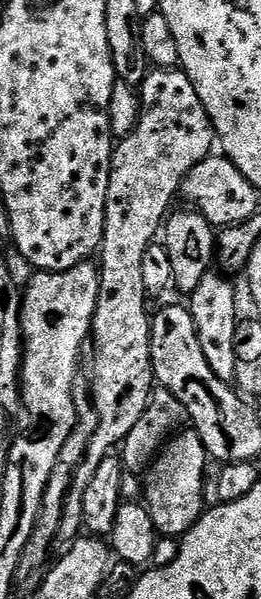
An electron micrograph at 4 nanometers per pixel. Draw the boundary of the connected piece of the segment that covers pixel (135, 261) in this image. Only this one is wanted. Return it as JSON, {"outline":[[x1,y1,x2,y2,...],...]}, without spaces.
{"outline":[[153,69,140,83,138,93,142,99,142,109,136,129,125,138,119,139,112,152,110,188,106,192,104,239,98,251,98,259,100,258,100,262,98,261,100,271,98,308,94,312,90,335,91,341,93,343,96,341,96,359,92,362,92,386,90,385,90,405,97,417,96,430,92,433,82,464,76,469,68,499,64,501,64,515,60,521,59,537,68,538,67,540,75,539,84,526,83,494,93,480,99,465,123,443,130,428,134,428,134,424,142,420,142,412,146,412,148,402,152,399,154,389,152,353,150,352,152,323,150,309,148,310,150,297,144,290,142,282,142,258,146,255,146,250,157,241,173,209,172,201,181,193,184,177,202,159,213,153,214,143,217,141,210,116,201,98,198,97,198,88,194,88,190,76,186,76,183,70]]}

